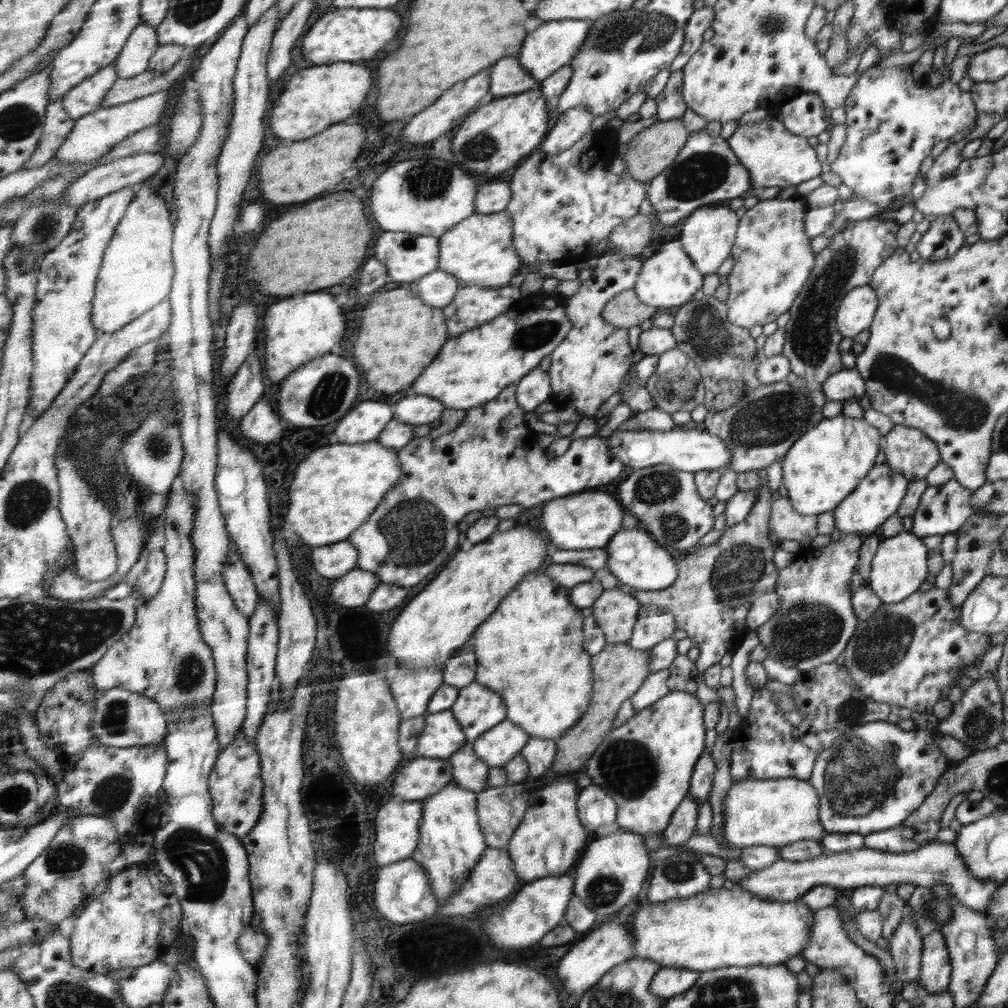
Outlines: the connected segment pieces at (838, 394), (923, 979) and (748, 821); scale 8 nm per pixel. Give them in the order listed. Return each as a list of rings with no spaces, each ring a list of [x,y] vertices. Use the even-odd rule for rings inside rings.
[[[843,368],[832,374],[819,388],[830,401],[859,401],[865,395],[866,381],[855,368]]]
[[[941,931],[932,932],[923,940],[921,957],[920,987],[928,993],[938,994],[949,989],[951,963]]]
[[[797,778],[734,782],[724,798],[724,840],[735,847],[785,846],[802,840],[818,840],[829,834],[819,819],[819,793],[812,783]]]

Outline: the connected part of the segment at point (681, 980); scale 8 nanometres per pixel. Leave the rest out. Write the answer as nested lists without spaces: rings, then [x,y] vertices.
[[[663,968],[652,982],[654,995],[672,997],[692,989],[697,984],[701,972],[684,968]]]

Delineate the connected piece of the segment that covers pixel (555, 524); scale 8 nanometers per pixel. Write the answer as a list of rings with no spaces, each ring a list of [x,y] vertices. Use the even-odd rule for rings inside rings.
[[[594,490],[593,492],[565,495],[555,497],[544,504],[538,521],[540,521],[541,528],[549,534],[552,544],[556,544],[558,549],[604,549],[612,542],[614,536],[624,529],[622,526],[624,508],[618,504],[618,500],[612,494],[606,494],[606,492]]]

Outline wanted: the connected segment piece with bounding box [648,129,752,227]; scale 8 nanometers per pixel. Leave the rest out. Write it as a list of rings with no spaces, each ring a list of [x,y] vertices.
[[[706,130],[693,132],[676,160],[662,174],[648,182],[648,201],[658,211],[661,226],[672,226],[700,206],[740,197],[750,190],[752,176],[740,163],[731,145],[723,137],[711,137]]]

